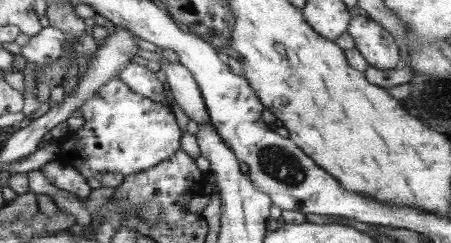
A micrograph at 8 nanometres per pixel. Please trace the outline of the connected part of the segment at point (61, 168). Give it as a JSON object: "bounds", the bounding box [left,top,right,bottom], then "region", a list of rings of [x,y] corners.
{"bounds":[41,160,90,205],"region":[[[54,160],[43,165],[41,171],[55,187],[59,187],[59,189],[63,189],[63,191],[69,191],[69,193],[77,195],[85,205],[85,201],[90,194],[90,189],[86,187],[85,179],[76,169]]]}

